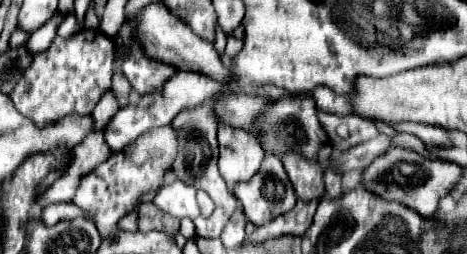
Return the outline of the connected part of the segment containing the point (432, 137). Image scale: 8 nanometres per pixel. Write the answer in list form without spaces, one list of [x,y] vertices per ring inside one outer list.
[[[393,124],[391,126],[397,132],[407,132],[423,140],[425,144],[435,144],[435,146],[449,146],[447,142],[447,130],[437,128],[437,126],[427,126],[427,124]]]

